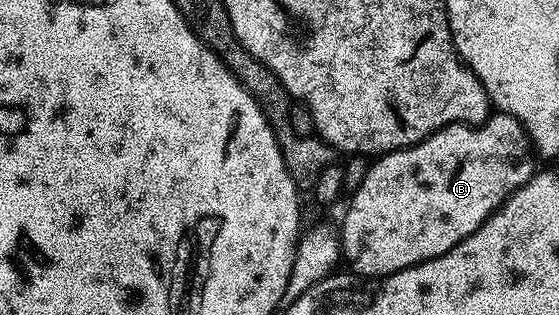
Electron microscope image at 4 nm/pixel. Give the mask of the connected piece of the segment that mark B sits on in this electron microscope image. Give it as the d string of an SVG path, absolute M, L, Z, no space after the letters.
M495 111L487 116L481 126L473 124L450 124L447 128L441 128L439 132L433 132L427 140L421 140L413 148L401 148L395 152L385 153L373 161L360 186L349 197L350 205L346 208L346 217L340 223L340 239L342 242L342 254L345 263L350 263L355 273L363 278L381 278L392 272L399 272L405 268L416 266L420 262L428 262L437 256L448 254L464 238L468 238L476 229L487 220L493 212L498 211L507 198L518 188L522 188L530 180L536 171L536 152L532 147L532 141L522 128L522 123L512 118L506 112Z

